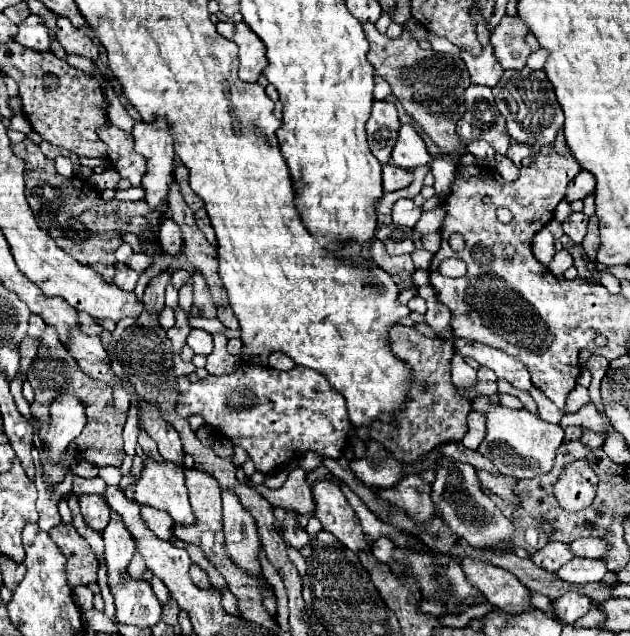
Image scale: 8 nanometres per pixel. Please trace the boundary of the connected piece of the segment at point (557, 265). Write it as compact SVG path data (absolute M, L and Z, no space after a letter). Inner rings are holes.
M559 250L555 256L553 256L553 262L549 264L549 270L553 274L563 274L567 268L573 266L573 256L569 254L569 250Z

